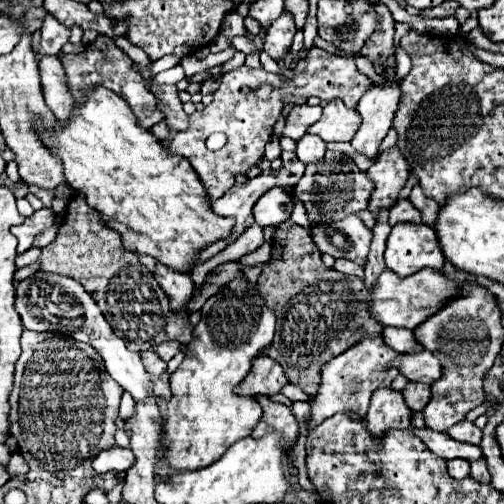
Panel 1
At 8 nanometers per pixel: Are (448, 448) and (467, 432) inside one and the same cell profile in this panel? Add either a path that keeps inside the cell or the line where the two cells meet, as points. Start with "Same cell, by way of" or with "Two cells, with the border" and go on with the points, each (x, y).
Two cells, with the border (447, 432), (453, 439), (456, 439), (457, 441), (480, 446)

